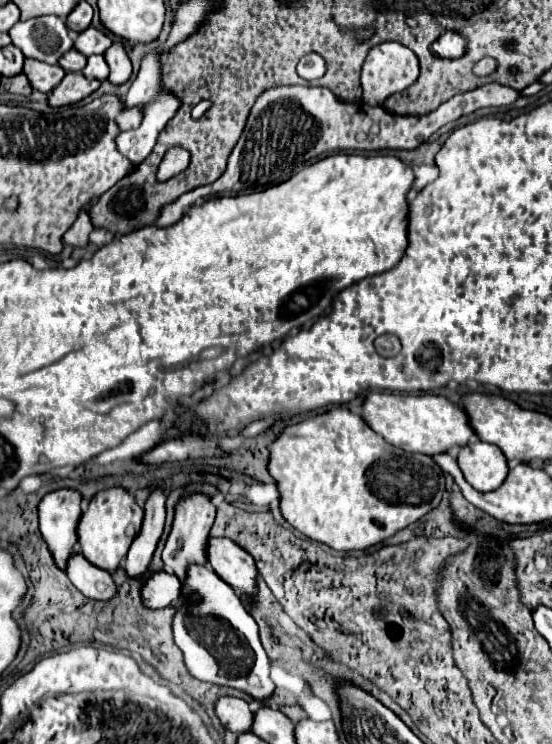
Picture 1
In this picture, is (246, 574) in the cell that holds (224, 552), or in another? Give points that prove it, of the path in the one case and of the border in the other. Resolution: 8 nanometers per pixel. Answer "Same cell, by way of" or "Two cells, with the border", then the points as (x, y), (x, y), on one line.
Same cell, by way of (236, 562)

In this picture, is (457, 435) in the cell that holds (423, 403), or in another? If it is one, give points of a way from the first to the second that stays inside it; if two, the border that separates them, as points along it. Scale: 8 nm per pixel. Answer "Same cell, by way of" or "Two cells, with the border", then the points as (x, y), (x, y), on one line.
Same cell, by way of (427, 415), (446, 427), (457, 432)

